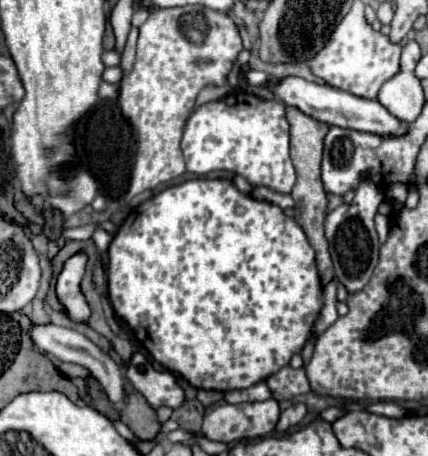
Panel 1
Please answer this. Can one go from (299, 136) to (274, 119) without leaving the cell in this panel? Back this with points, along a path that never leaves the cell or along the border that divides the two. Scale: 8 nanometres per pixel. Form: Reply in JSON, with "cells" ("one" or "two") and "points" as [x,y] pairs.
{"cells":"two","points":[[255,186],[266,186],[275,192],[287,194],[290,194],[294,188],[297,175],[292,163],[292,157],[289,154],[289,123],[285,107]]}

